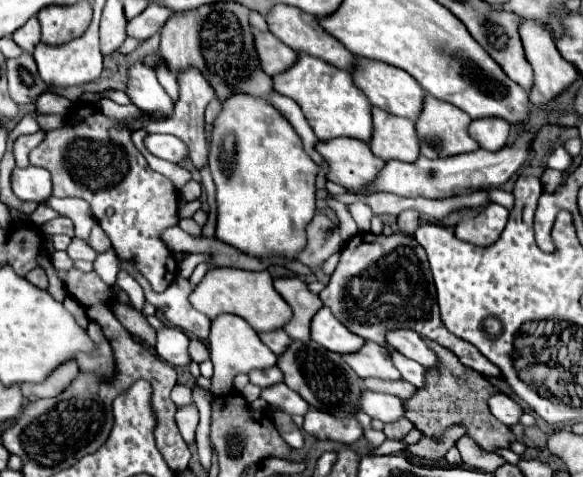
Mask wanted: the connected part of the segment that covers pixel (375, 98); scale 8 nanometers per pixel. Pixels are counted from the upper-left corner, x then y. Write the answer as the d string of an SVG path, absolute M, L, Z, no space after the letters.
M357 57L349 73L353 77L355 87L359 87L367 95L371 105L381 107L383 111L389 111L393 115L407 117L411 121L415 121L419 117L419 111L423 107L425 91L421 89L421 85L407 71L401 71L401 69L397 69L393 65L387 65L387 63L381 63L381 61Z

